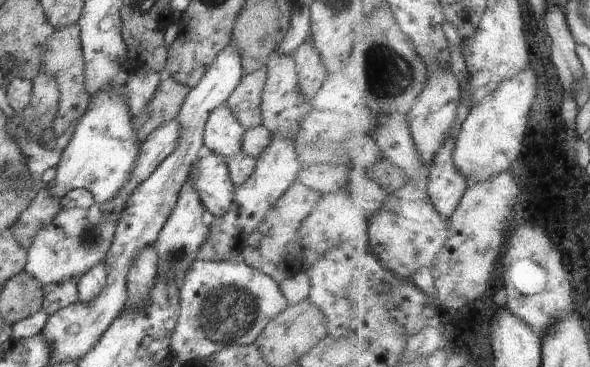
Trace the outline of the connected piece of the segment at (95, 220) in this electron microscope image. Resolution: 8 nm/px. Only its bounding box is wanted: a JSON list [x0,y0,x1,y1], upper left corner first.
[25,203,117,286]

